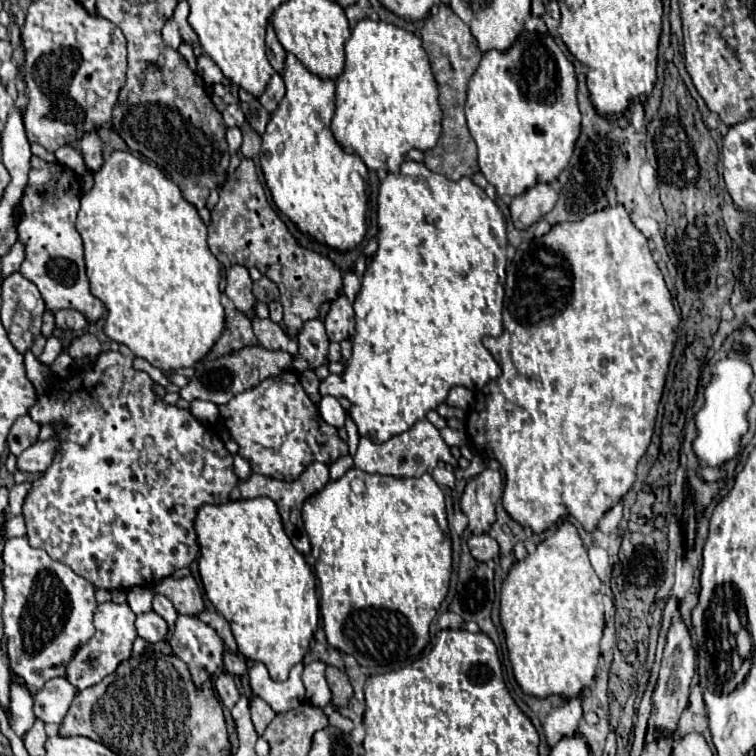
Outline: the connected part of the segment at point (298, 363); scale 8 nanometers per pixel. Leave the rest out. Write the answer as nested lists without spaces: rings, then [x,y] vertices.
[[[311,319],[303,323],[303,327],[297,333],[297,343],[299,343],[299,353],[295,355],[295,365],[293,365],[295,371],[303,373],[305,369],[315,369],[327,363],[325,355],[327,355],[329,339],[319,319]]]

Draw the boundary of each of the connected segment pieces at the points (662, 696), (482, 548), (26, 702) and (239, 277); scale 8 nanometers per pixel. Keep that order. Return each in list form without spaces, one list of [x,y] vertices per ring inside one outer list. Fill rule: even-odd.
[[[677,615],[677,619],[671,623],[669,633],[667,633],[667,645],[663,651],[663,661],[661,661],[661,671],[659,671],[659,681],[653,693],[653,713],[649,717],[649,727],[653,729],[655,725],[663,725],[663,729],[677,729],[679,717],[687,707],[689,701],[689,687],[693,681],[695,673],[695,651],[693,651],[693,641],[687,625],[683,623],[683,617]]]
[[[481,533],[481,535],[471,535],[469,541],[469,551],[477,561],[483,563],[493,563],[499,557],[499,545],[493,537],[489,537],[489,533]]]
[[[11,675],[11,727],[19,737],[23,737],[35,723],[35,715],[31,709],[33,697],[27,693],[27,689],[23,689],[23,681]]]
[[[233,265],[229,271],[227,271],[227,289],[225,289],[225,295],[229,299],[233,299],[235,307],[239,311],[243,311],[245,315],[253,317],[253,305],[255,305],[255,297],[251,293],[251,277],[249,277],[249,271],[247,267],[243,265]]]

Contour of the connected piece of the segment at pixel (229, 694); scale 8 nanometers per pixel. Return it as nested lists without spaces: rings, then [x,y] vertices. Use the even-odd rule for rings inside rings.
[[[223,673],[223,675],[219,675],[215,679],[215,689],[217,689],[217,693],[219,693],[225,707],[231,709],[239,701],[239,691],[237,691],[237,687],[233,683],[233,677],[227,675],[227,673]]]

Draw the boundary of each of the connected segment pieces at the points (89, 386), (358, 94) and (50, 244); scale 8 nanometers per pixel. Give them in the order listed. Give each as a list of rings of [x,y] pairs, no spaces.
[[[107,351],[101,353],[95,361],[95,365],[87,371],[75,371],[67,381],[59,381],[59,385],[53,385],[53,389],[37,399],[37,403],[31,407],[29,415],[39,423],[51,423],[59,421],[63,427],[57,429],[61,437],[61,447],[57,449],[51,467],[43,473],[41,479],[33,481],[33,491],[27,495],[27,501],[23,505],[23,517],[27,525],[27,537],[33,547],[47,551],[55,561],[65,563],[71,567],[77,575],[85,577],[89,583],[93,583],[97,589],[121,589],[127,591],[137,585],[153,585],[155,581],[161,581],[173,571],[183,569],[185,565],[191,565],[197,555],[199,555],[199,545],[195,541],[195,531],[193,531],[193,521],[195,513],[203,503],[227,503],[233,487],[237,485],[237,477],[233,473],[233,457],[221,443],[221,439],[209,431],[205,425],[199,425],[197,419],[185,409],[179,409],[175,405],[163,403],[151,389],[151,377],[143,371],[133,369],[133,359],[121,355],[119,351]]]
[[[361,19],[349,41],[345,43],[345,69],[343,73],[335,79],[335,115],[333,115],[333,121],[331,121],[331,131],[335,135],[335,139],[339,141],[339,145],[345,149],[345,151],[353,151],[353,153],[359,153],[361,159],[365,161],[365,165],[373,171],[379,171],[379,169],[385,169],[387,173],[399,173],[399,165],[403,163],[407,151],[411,149],[419,149],[419,151],[427,151],[427,149],[433,149],[437,145],[437,139],[441,135],[441,107],[439,107],[439,89],[437,89],[437,83],[435,83],[435,77],[431,73],[431,65],[429,65],[429,59],[427,59],[427,53],[425,49],[421,47],[421,39],[407,31],[407,29],[401,29],[401,27],[395,27],[393,23],[385,23],[385,21],[371,21],[371,19]]]
[[[31,157],[29,185],[21,201],[23,213],[17,225],[19,241],[25,249],[21,275],[37,285],[49,313],[57,313],[59,309],[75,309],[87,319],[87,323],[95,323],[105,317],[107,309],[103,301],[93,297],[89,291],[83,261],[83,241],[75,229],[81,193],[81,179],[73,169],[57,161],[49,163],[41,157]]]

